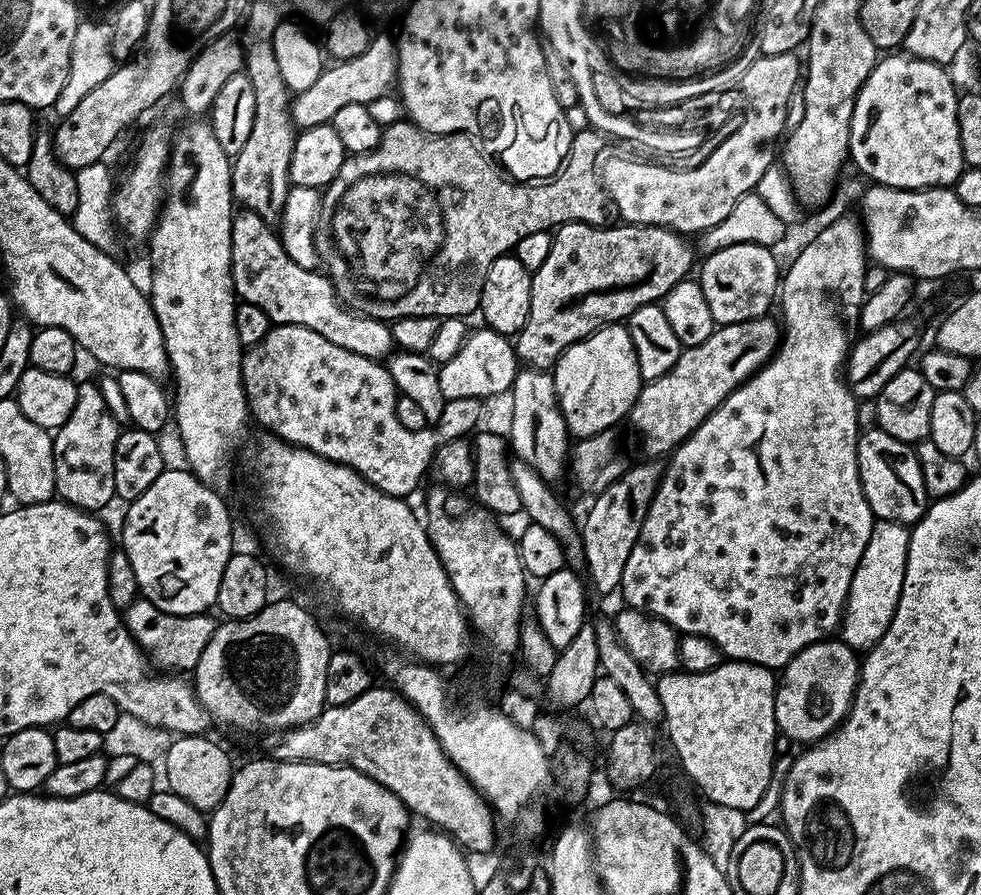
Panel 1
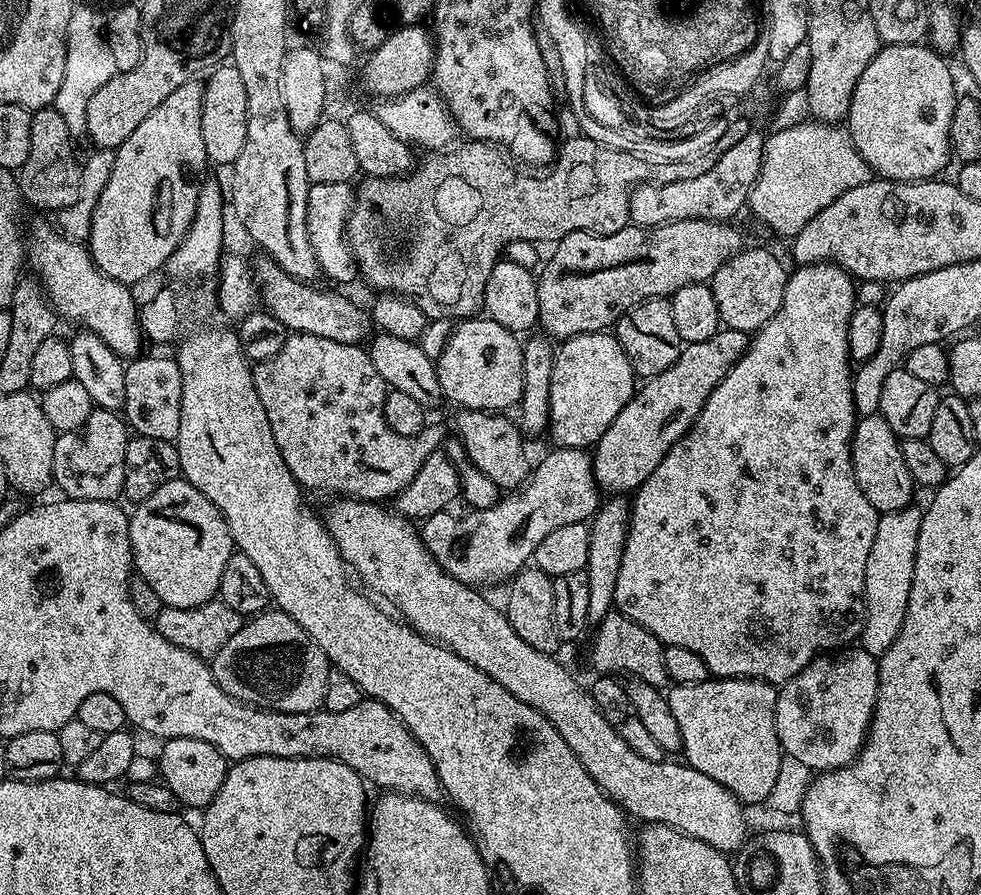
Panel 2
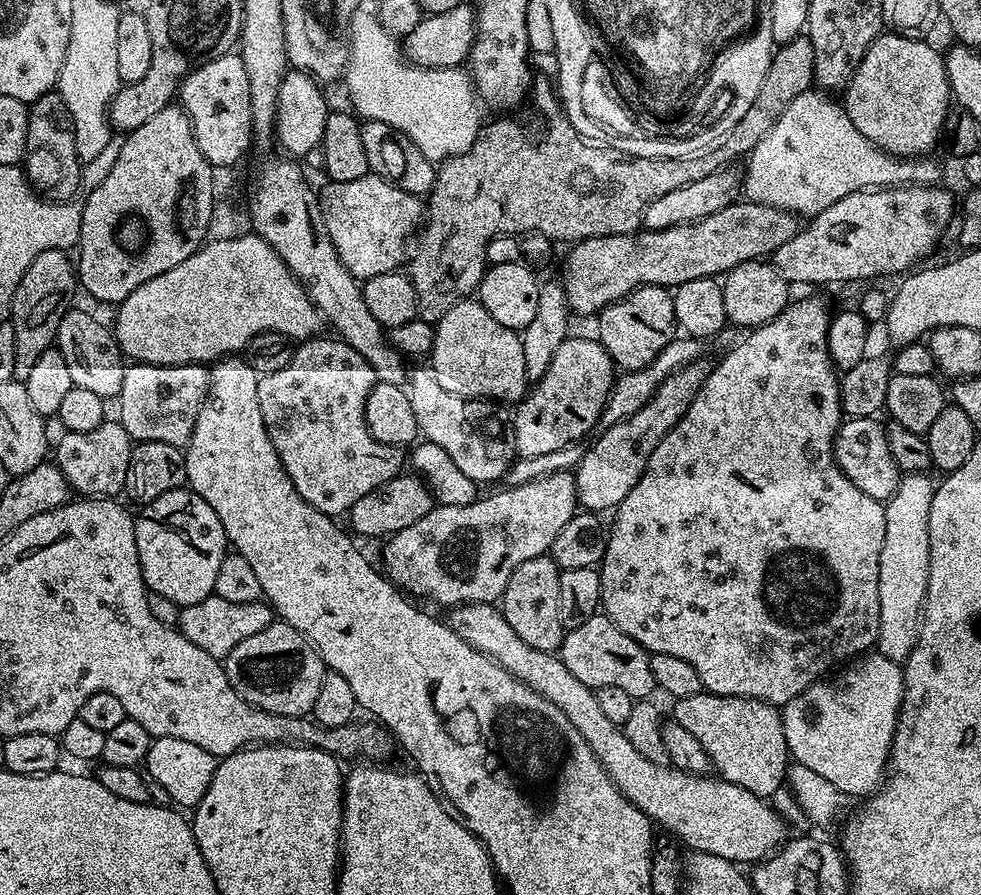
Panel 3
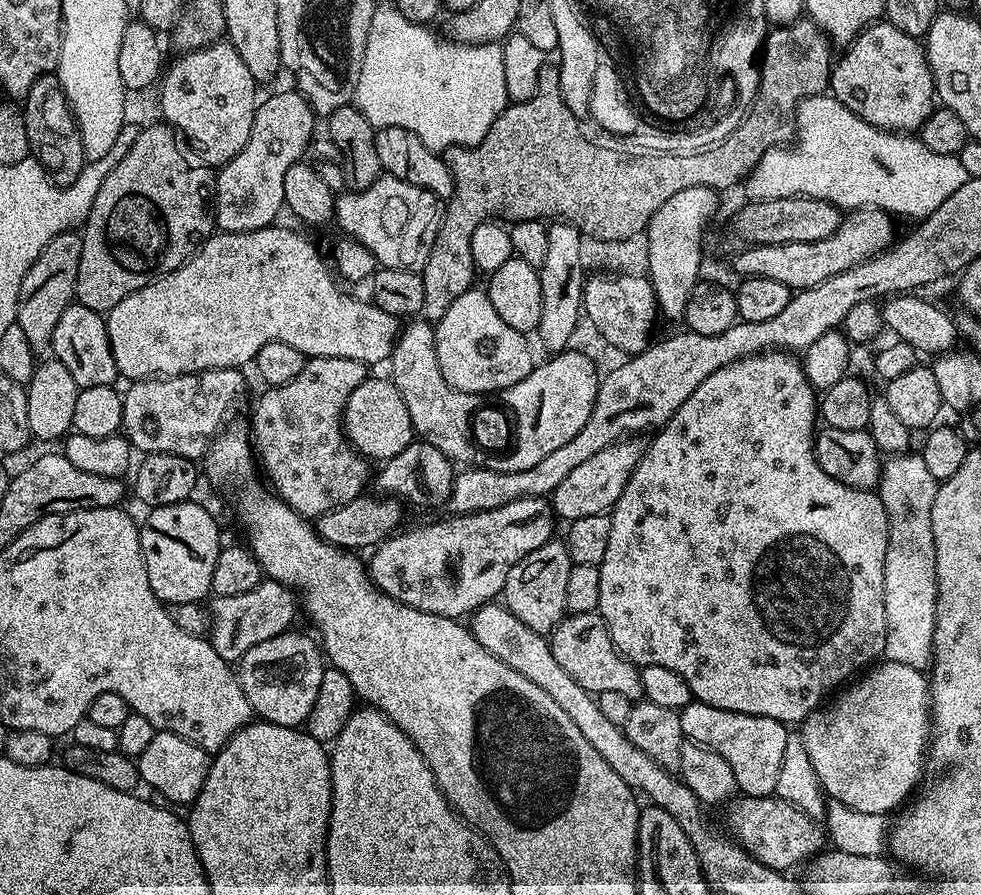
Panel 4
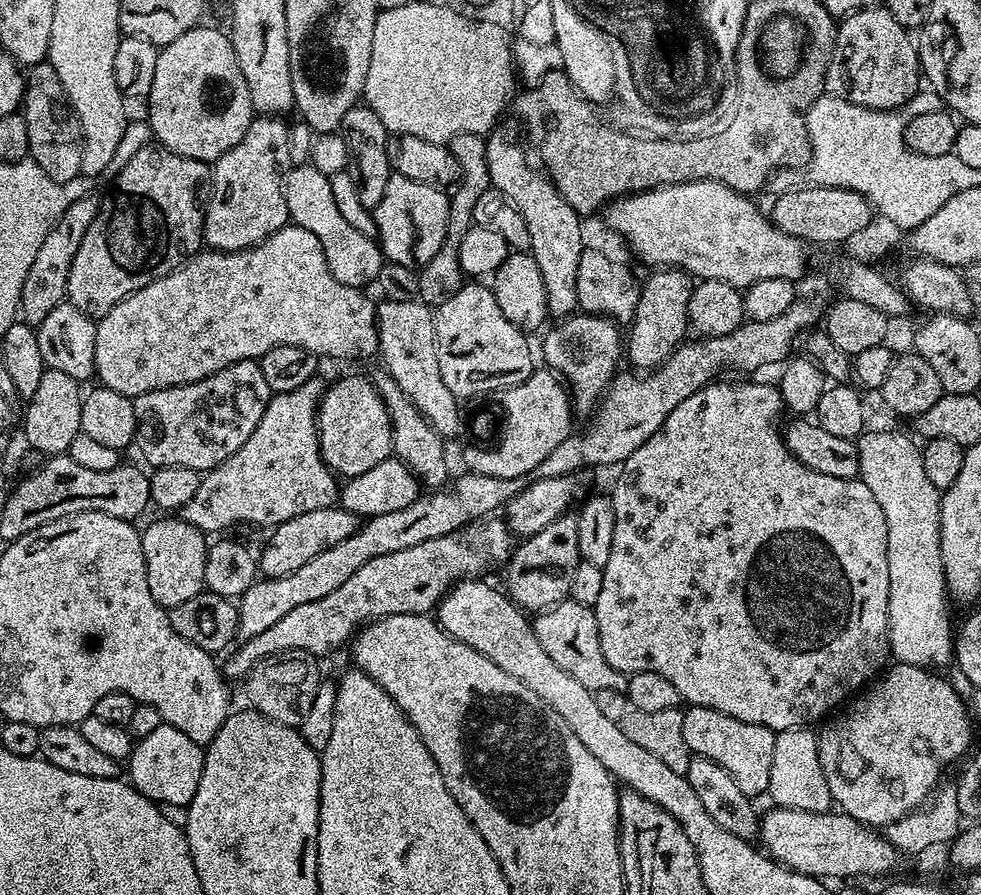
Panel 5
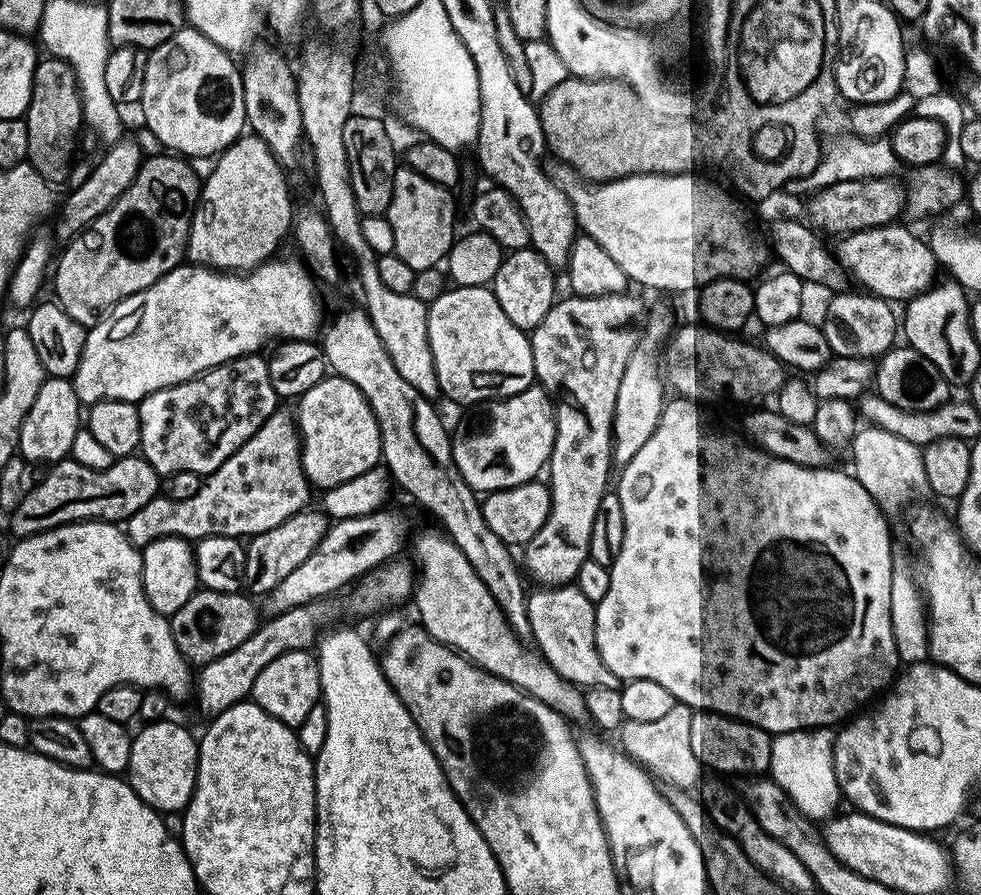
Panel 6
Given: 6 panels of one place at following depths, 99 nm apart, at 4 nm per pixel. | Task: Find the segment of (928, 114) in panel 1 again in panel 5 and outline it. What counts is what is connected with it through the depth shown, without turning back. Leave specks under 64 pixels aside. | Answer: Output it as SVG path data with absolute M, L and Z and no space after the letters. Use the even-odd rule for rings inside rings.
M877 6L874 8L863 8L857 12L851 12L849 16L843 17L839 21L836 30L836 48L832 51L832 57L828 63L828 77L824 80L824 87L827 95L830 96L843 96L845 100L848 100L852 104L861 104L864 108L875 108L877 110L899 110L917 95L919 84L922 84L922 73L920 71L920 54L918 51L918 44L915 39L910 37L909 29L903 28L898 22L894 22L894 18L888 12L887 7Z

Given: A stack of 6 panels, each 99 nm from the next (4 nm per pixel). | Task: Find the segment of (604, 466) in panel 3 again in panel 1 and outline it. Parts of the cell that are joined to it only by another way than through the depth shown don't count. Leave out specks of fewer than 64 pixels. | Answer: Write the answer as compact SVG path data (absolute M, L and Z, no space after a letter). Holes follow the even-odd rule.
M771 315L759 316L750 322L734 322L722 324L706 338L706 342L698 342L698 346L684 348L680 353L678 362L662 374L662 378L647 381L641 387L638 398L634 402L630 413L632 428L640 435L640 444L649 452L649 457L667 457L704 419L729 396L740 384L745 384L763 364L767 364L776 355L782 339L782 328L779 323L772 321Z

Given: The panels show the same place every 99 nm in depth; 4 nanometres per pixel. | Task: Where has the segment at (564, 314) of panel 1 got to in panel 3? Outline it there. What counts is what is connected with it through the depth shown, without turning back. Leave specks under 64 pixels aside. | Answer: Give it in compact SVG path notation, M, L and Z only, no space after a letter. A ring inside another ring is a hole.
M737 202L690 224L675 224L659 230L637 230L631 236L603 236L579 241L565 262L562 275L568 307L575 315L577 312L580 316L595 317L603 308L608 308L642 286L658 284L662 288L675 290L682 282L694 282L694 278L719 277L742 262L771 257L778 246L786 246L786 242L790 242L790 238L799 234L801 229L801 217L792 212L778 210L774 206Z

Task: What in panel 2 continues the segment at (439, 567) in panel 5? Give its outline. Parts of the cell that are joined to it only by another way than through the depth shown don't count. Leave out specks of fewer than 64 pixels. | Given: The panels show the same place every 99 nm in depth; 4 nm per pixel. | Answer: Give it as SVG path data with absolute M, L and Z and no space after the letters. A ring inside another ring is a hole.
M556 446L551 450L553 452L546 453L540 461L538 459L535 461L528 479L519 488L505 495L494 506L465 511L465 516L455 516L455 511L445 510L423 521L424 545L428 547L430 554L446 574L458 578L458 582L473 586L492 584L495 580L507 581L531 561L534 550L538 548L538 542L542 542L546 534L558 530L558 526L591 521L602 503L602 489L596 483L595 474L592 473L591 455L583 448Z

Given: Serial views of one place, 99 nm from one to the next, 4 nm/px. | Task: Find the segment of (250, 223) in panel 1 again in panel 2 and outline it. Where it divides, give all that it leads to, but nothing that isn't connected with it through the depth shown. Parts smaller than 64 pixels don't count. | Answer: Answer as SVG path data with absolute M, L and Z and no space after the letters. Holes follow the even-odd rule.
M260 256L256 264L253 263L252 269L263 305L291 333L314 334L315 337L329 338L330 341L346 342L347 344L360 344L369 337L372 330L369 313L365 309L363 311L344 295L312 288L316 286L296 280L267 256Z

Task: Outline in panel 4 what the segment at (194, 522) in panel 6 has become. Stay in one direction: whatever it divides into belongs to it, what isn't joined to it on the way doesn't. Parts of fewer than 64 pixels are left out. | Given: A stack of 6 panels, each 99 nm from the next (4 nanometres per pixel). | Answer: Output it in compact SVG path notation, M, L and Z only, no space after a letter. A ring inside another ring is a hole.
M314 356L305 359L302 371L290 378L290 382L265 387L265 392L261 394L260 401L252 412L250 436L254 441L259 467L276 495L302 517L315 518L346 502L354 502L354 498L358 498L367 489L364 487L368 482L370 484L369 461L349 444L342 423L345 402L350 398L354 386L368 379L369 375L369 365L354 358Z

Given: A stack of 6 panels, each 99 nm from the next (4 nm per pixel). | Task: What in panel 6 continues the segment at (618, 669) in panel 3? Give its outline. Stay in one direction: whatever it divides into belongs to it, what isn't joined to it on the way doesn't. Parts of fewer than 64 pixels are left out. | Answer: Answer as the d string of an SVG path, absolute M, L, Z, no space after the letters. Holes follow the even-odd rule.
M575 583L562 584L558 588L537 587L528 597L531 639L536 640L539 655L564 680L587 690L594 686L620 688L622 681L610 670L598 654L596 645L596 606L578 590Z

